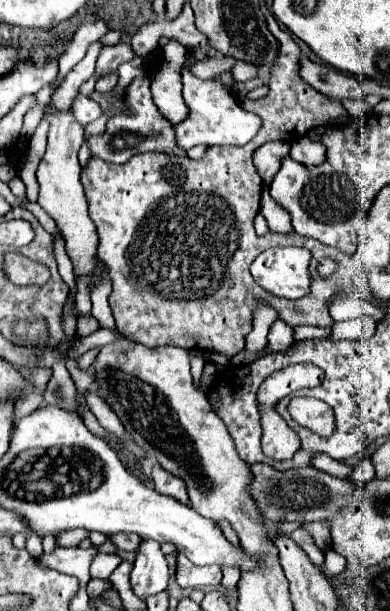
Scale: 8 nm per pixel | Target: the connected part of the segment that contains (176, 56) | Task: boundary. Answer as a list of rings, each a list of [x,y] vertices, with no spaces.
[[[169,39],[163,55],[167,63],[153,77],[151,93],[153,93],[153,103],[157,105],[157,109],[163,115],[167,115],[167,119],[173,125],[177,125],[189,115],[189,109],[181,95],[181,67],[185,57],[185,45],[175,39]]]

